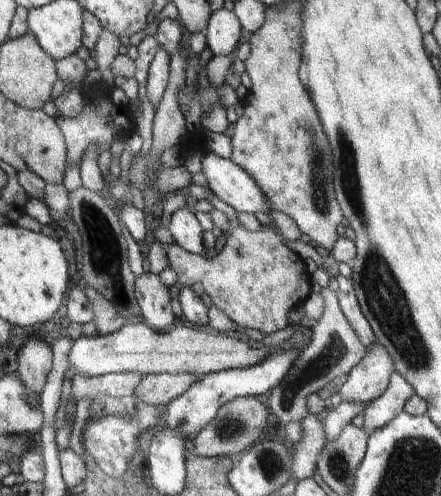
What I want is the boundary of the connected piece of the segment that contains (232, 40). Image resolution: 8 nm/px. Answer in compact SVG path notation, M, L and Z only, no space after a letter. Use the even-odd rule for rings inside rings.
M225 8L212 13L204 34L213 56L229 56L236 51L242 34L238 21L234 12Z

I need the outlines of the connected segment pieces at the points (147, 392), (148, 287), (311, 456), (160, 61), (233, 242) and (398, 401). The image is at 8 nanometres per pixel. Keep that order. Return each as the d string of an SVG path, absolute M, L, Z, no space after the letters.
M152 373L144 377L134 398L140 397L159 407L170 404L185 395L203 376L196 373Z
M149 271L137 279L137 299L143 316L156 330L163 331L176 322L176 314L172 308L175 294L174 289L166 286L159 274Z
M308 413L302 420L303 437L292 451L292 475L298 480L314 476L320 451L325 448L325 426L316 415Z
M160 46L148 72L147 96L156 112L171 85L171 57L165 48Z
M277 210L267 214L269 224L260 225L254 232L240 226L234 228L220 254L197 255L178 242L165 245L170 266L183 286L200 283L213 304L232 322L265 335L286 328L290 310L304 304L311 294L312 270L312 266L288 246L288 242L300 240L298 225Z
M392 373L387 389L363 408L362 430L370 436L375 430L386 426L404 411L405 404L414 394L413 386L400 373Z

